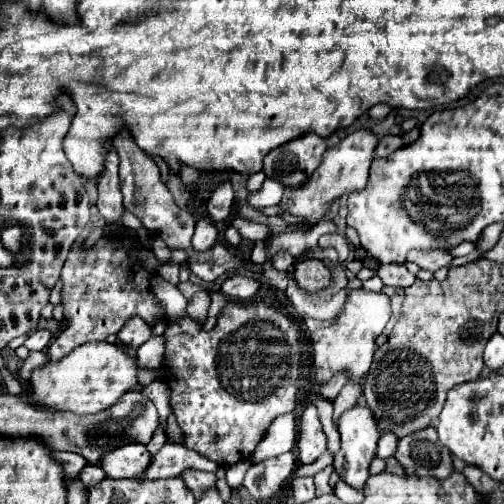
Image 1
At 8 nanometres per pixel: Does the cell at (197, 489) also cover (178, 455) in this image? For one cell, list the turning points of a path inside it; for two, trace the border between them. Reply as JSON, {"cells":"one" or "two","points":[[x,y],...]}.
{"cells":"two","points":[[180,477],[180,475],[185,470],[188,469],[195,469],[206,473],[215,473]]}

